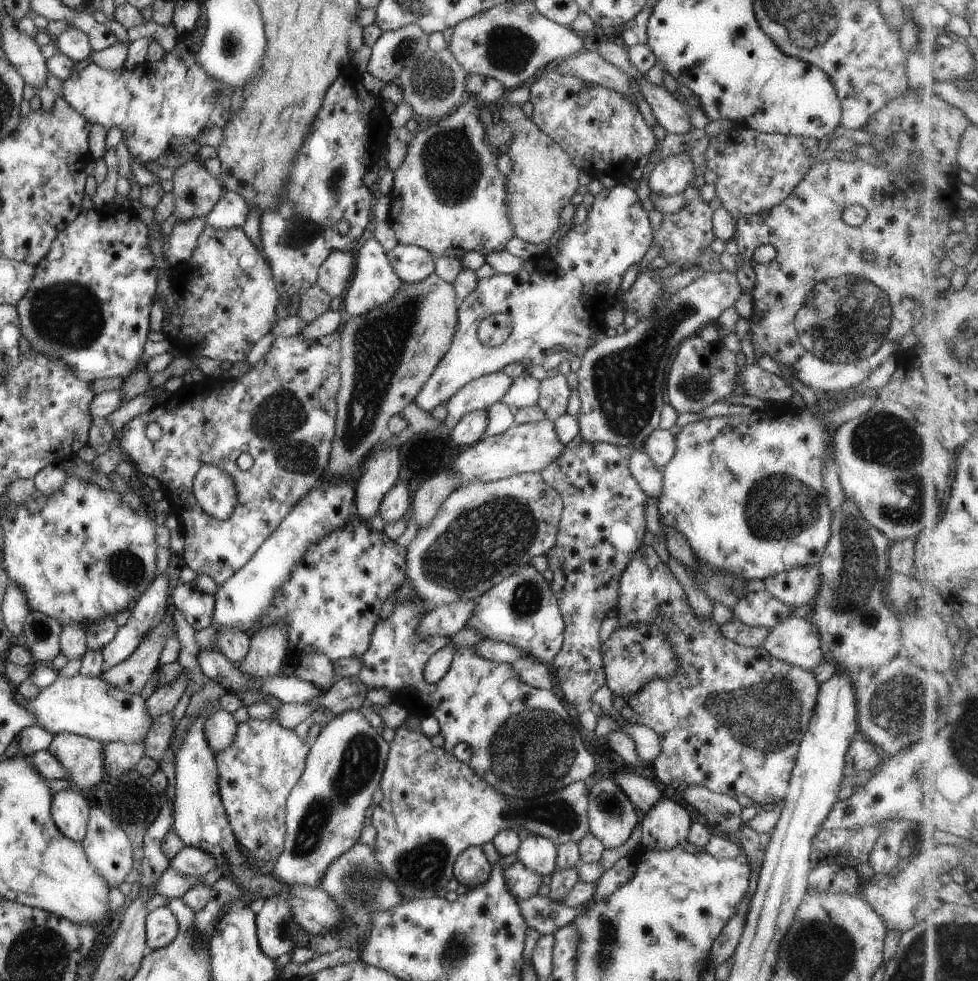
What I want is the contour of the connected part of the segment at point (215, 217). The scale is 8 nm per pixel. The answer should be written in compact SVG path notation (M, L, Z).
M224 190L218 204L205 216L205 224L217 229L242 227L250 210L239 194Z

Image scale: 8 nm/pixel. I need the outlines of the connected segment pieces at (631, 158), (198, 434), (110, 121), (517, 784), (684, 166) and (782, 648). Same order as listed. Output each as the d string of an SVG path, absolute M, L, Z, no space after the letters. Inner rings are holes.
M548 66L544 75L537 78L529 88L529 100L533 104L531 119L557 145L567 152L578 170L585 170L592 177L608 175L623 181L638 165L643 164L652 150L655 150L656 137L648 126L634 100L630 101L618 91L608 90L602 85L593 85L578 77L576 73L561 73L557 66Z
M338 327L316 340L300 334L275 337L268 353L251 364L250 370L240 378L205 376L197 383L183 384L164 405L156 405L132 417L118 433L114 444L136 471L163 482L163 496L171 505L171 514L181 519L177 530L184 536L185 544L180 556L184 558L186 566L198 575L206 574L217 585L224 584L256 554L294 505L324 478L336 432L337 392L341 381L341 330L342 327ZM150 422L157 422L163 431L162 437L156 442L151 442L144 432ZM244 452L254 459L252 467L245 471L236 463L238 456ZM202 465L215 466L227 472L234 481L237 503L235 511L226 520L213 519L195 499L193 480Z
M202 25L199 31L194 29L184 36L174 36L175 47L171 51L166 50L163 58L156 62L143 60L142 64L137 64L132 70L109 71L93 62L63 81L61 93L66 102L76 112L85 116L92 125L98 123L107 130L113 125L120 128L123 132L123 141L132 157L141 163L155 161L161 154L174 147L194 142L205 128L213 126L224 128L225 122L231 117L230 104L235 90L212 78L197 61L196 54L202 46L205 34L206 26ZM214 94L220 94L216 102Z
M416 602L396 603L392 615L386 620L380 618L376 623L370 646L361 656L362 669L358 675L369 690L385 688L387 695L392 694L394 701L402 704L409 714L424 712L422 717L435 716L440 725L439 734L445 740L444 750L450 753L454 746L466 742L472 752L470 768L506 796L533 799L560 790L570 783L584 781L593 774L596 770L594 758L586 750L577 722L568 714L564 698L558 690L529 687L519 679L510 663L486 660L475 652L474 647L457 647L448 672L438 682L425 681L425 664L437 650L449 643L449 638L420 635L417 626L422 615L415 606Z
M689 153L670 155L651 168L648 177L652 193L669 197L682 193L694 180L694 165Z
M788 615L769 629L763 647L774 658L812 671L825 658L821 641L810 618Z

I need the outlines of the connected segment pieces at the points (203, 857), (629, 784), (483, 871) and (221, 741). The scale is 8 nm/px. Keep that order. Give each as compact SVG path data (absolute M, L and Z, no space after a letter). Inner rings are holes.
M182 847L182 850L169 860L169 866L178 874L203 876L216 868L217 862L211 854L194 847Z
M623 771L612 774L614 781L628 795L639 812L646 814L661 801L662 792L650 779Z
M470 847L463 850L455 860L454 878L473 889L482 886L490 878L492 867L482 847Z
M220 707L214 709L204 721L204 734L214 753L224 750L235 739L240 723L231 712Z

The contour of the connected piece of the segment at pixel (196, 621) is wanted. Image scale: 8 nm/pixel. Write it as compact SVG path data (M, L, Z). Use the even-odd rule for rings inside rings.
M194 582L178 584L170 595L170 603L186 616L188 624L196 631L212 624L215 596L200 592Z

